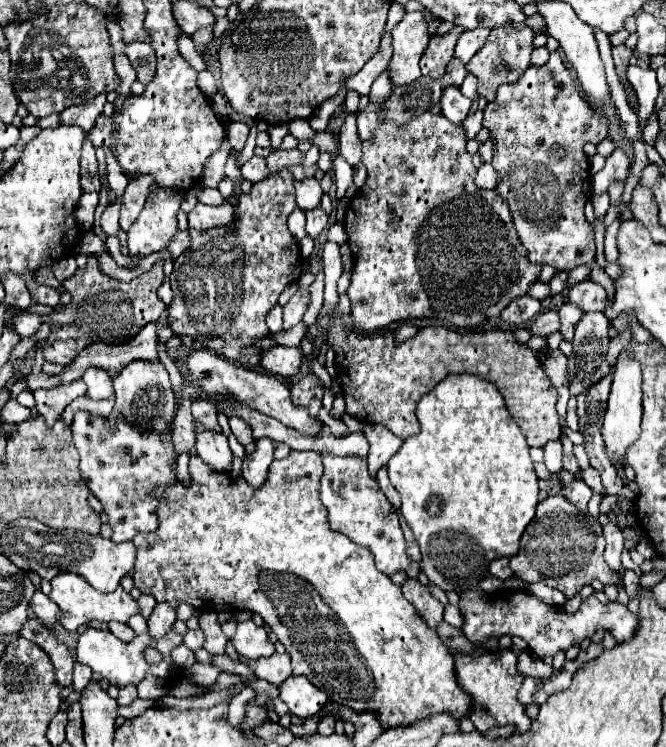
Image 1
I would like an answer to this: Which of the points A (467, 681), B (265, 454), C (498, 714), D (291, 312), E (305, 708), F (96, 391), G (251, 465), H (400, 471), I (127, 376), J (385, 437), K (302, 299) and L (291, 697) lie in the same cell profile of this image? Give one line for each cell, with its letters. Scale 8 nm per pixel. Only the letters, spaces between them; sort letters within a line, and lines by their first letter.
A C
B G
D K
E L
F
H
I
J

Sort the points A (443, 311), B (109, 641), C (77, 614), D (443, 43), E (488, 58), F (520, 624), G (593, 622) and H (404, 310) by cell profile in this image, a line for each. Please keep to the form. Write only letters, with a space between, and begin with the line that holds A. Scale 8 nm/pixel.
A H
B
C
D
E
F G

